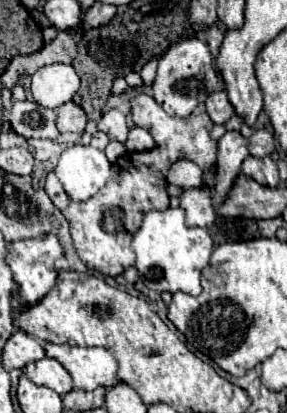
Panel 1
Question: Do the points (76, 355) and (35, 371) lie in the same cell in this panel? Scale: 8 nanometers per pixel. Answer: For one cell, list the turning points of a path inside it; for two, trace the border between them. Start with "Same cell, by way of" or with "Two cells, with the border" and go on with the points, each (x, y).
Two cells, with the border (47, 355), (58, 360), (68, 370), (70, 376), (72, 376), (74, 389)

